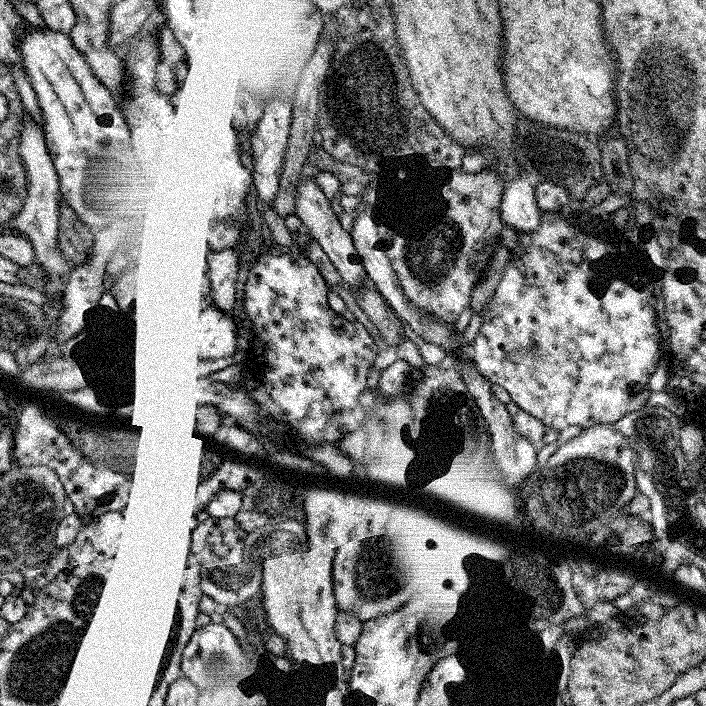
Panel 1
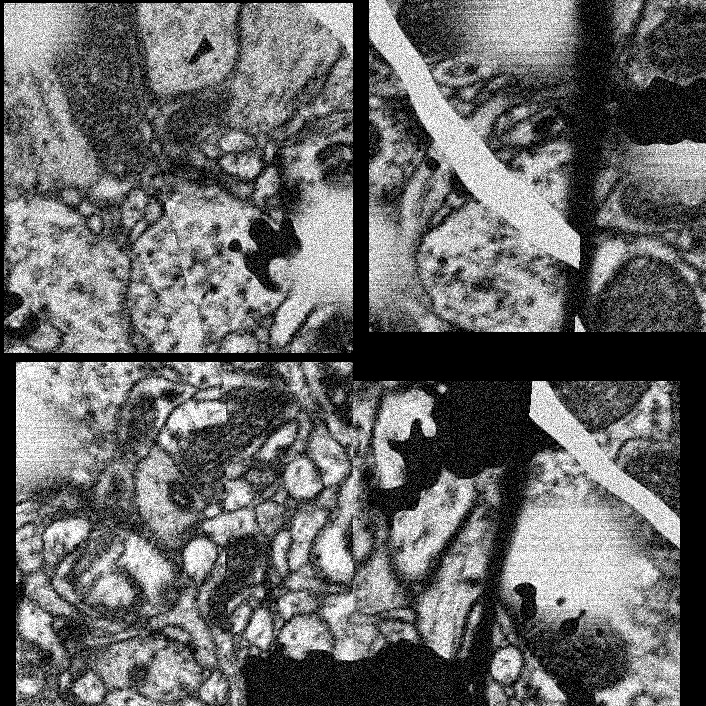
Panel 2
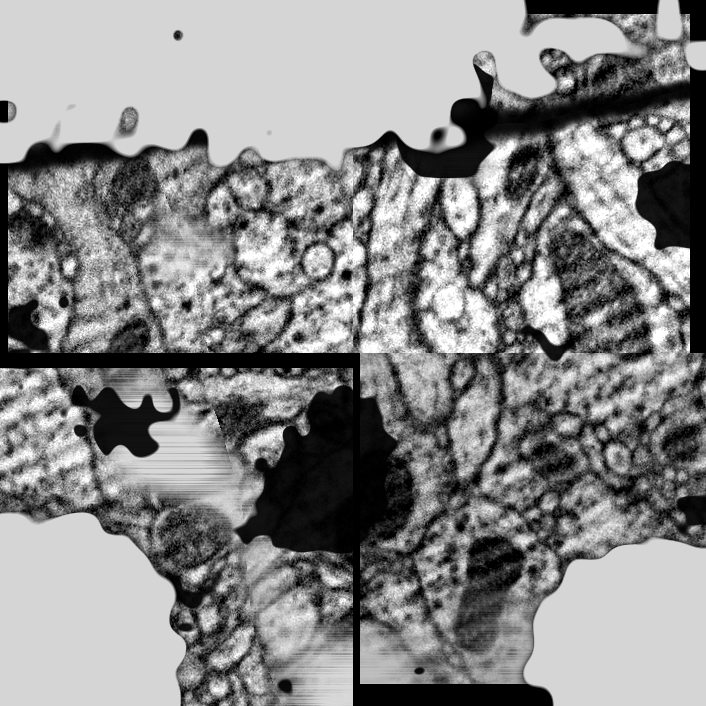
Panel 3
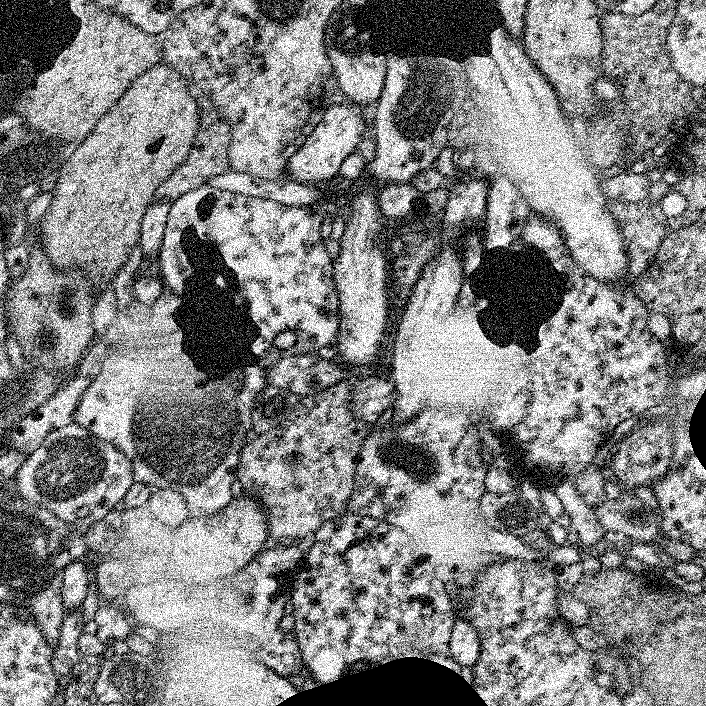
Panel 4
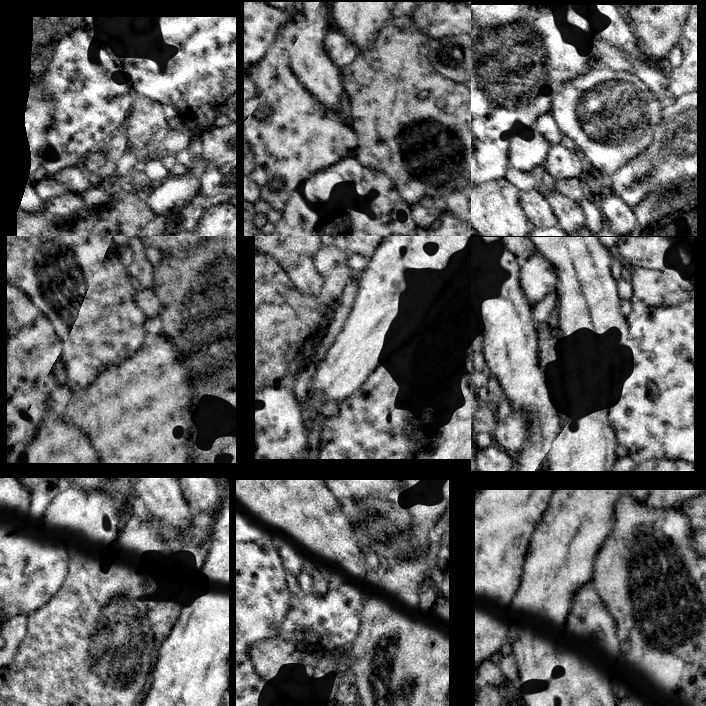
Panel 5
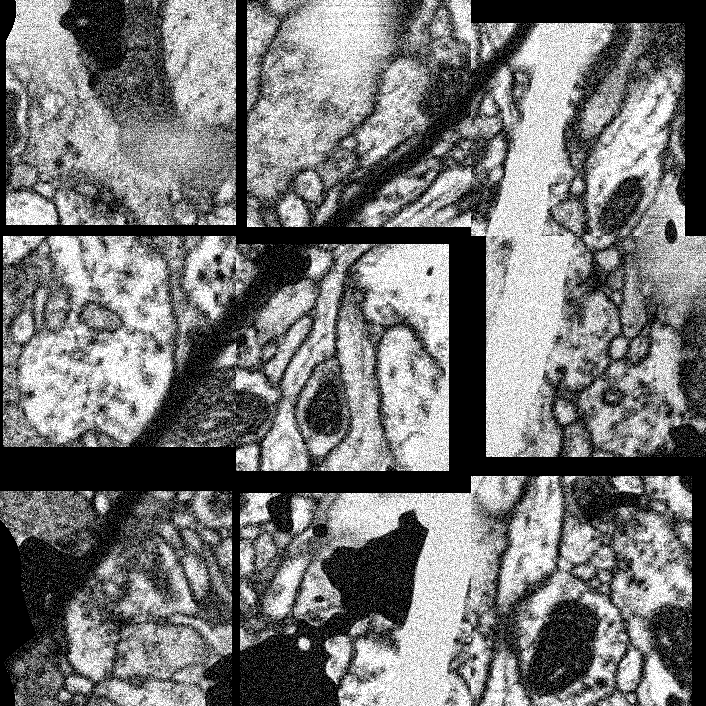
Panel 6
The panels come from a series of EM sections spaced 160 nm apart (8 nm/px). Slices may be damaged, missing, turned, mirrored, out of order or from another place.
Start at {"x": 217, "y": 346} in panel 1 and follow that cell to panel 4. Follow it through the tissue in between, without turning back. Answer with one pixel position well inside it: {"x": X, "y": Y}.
{"x": 397, "y": 202}

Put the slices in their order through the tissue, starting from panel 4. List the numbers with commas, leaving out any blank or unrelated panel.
4, 5, 3, 6, 2, 1

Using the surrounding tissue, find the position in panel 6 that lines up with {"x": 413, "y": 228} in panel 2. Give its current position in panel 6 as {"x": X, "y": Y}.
{"x": 368, "y": 253}

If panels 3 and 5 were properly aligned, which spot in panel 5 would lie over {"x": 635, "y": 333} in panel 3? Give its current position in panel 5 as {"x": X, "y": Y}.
{"x": 389, "y": 439}

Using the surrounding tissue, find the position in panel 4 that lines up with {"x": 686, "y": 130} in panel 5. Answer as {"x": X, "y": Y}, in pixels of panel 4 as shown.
{"x": 13, "y": 482}

